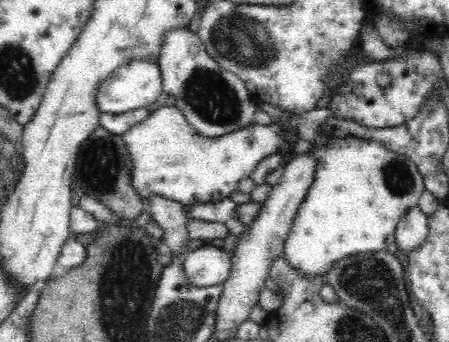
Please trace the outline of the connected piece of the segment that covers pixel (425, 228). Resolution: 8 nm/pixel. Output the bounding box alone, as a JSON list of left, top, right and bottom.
[394,206,429,254]

